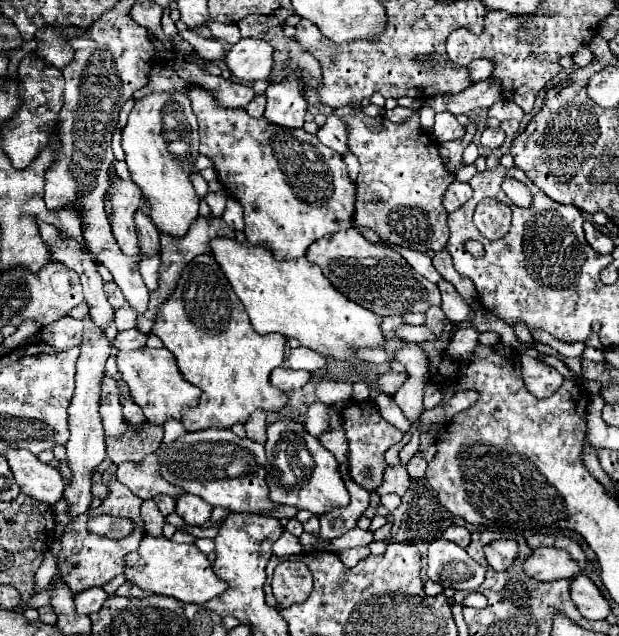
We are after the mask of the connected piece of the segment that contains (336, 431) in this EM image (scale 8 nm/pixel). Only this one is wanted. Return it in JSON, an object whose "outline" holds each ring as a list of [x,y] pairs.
{"outline":[[[332,405],[330,412],[330,432],[322,434],[318,440],[324,448],[328,448],[336,456],[338,462],[348,460],[348,442],[344,436],[344,430],[342,430],[338,409],[334,405]]]}

